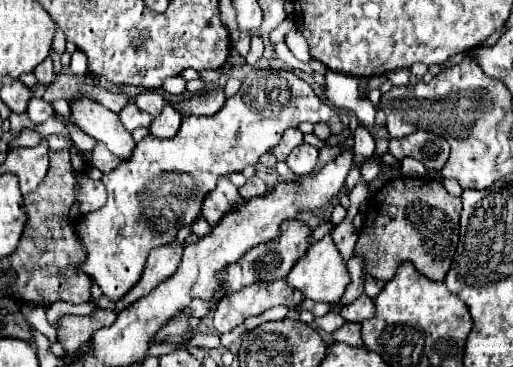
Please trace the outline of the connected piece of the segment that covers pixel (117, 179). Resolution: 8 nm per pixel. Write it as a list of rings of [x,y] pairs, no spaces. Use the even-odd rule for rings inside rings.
[[[253,69],[243,79],[241,89],[231,99],[227,99],[215,115],[185,117],[177,137],[171,139],[155,139],[153,135],[147,135],[141,143],[137,143],[133,155],[127,161],[101,177],[109,195],[107,205],[99,211],[87,213],[81,217],[81,221],[77,221],[77,237],[81,237],[81,243],[87,251],[87,261],[79,265],[79,269],[99,285],[105,297],[119,301],[141,279],[149,251],[171,243],[179,231],[179,221],[191,225],[199,219],[201,201],[215,189],[219,177],[243,171],[247,165],[255,165],[263,153],[271,151],[279,143],[285,129],[297,127],[303,121],[327,121],[333,135],[343,131],[343,123],[339,121],[337,111],[321,101],[307,81],[299,79],[291,71]]]

